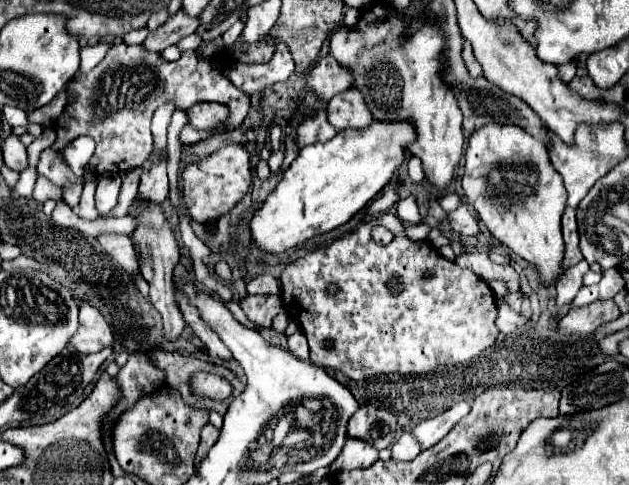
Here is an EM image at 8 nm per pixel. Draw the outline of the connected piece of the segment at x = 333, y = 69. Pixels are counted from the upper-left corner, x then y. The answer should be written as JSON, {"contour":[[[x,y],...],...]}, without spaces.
{"contour":[[[331,55],[321,57],[307,75],[307,91],[315,93],[323,101],[329,101],[337,93],[349,89],[349,85],[351,85],[351,73],[339,69],[339,63]]]}

